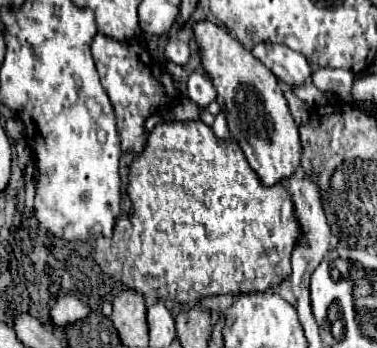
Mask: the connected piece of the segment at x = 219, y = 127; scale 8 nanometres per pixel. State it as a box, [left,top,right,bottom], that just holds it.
[212,112,230,140]

